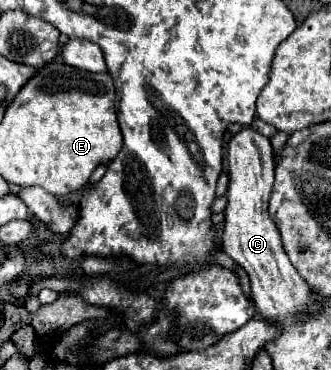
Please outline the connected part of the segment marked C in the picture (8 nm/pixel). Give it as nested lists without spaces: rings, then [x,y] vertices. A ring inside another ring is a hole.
[[[251,124],[243,126],[241,132],[229,140],[227,160],[231,184],[227,190],[229,204],[225,208],[225,230],[221,236],[223,250],[249,274],[251,296],[255,298],[257,312],[269,320],[291,320],[291,316],[301,310],[301,304],[309,300],[309,286],[289,262],[281,246],[279,230],[267,212],[275,176],[271,140]]]

